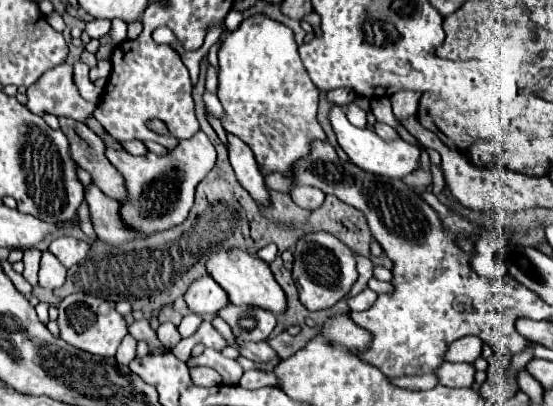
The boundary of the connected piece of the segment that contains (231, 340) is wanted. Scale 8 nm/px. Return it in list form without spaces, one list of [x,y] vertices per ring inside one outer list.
[[[217,316],[211,322],[213,327],[219,331],[219,333],[225,338],[229,345],[235,347],[235,349],[239,349],[239,345],[235,341],[235,337],[227,323],[221,319],[221,317]]]

